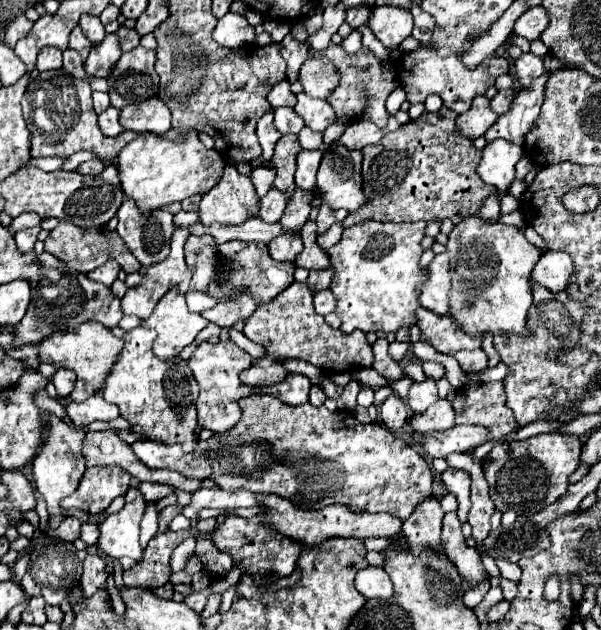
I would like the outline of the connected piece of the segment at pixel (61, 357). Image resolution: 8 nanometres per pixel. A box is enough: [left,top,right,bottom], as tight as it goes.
[37,322,123,402]

